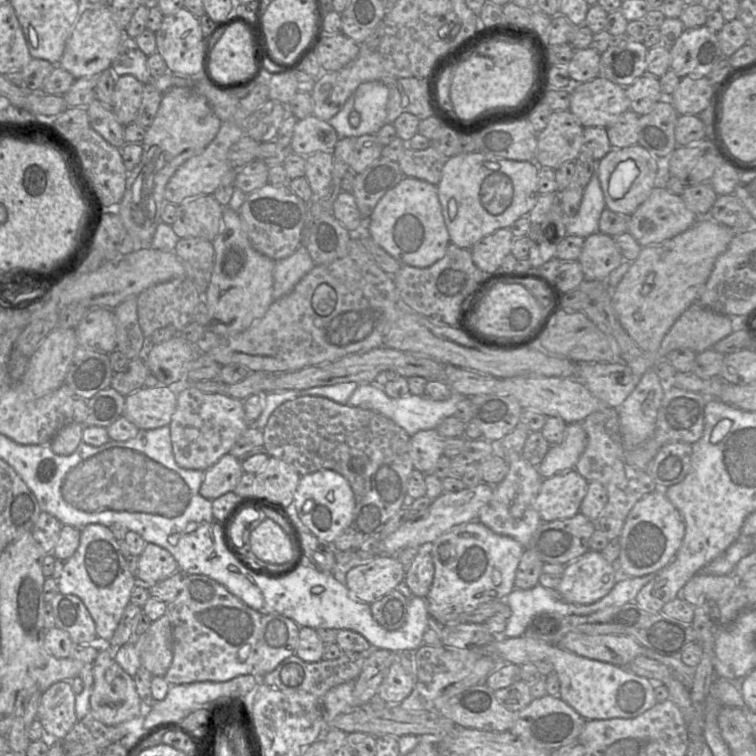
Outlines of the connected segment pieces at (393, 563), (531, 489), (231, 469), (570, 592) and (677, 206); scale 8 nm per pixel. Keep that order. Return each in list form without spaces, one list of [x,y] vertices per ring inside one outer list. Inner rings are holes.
[[[380,555],[353,567],[343,575],[343,582],[359,601],[372,604],[396,589],[405,574],[396,556]]]
[[[506,453],[506,460],[509,471],[500,483],[493,486],[492,497],[480,509],[477,520],[493,532],[509,536],[526,547],[543,522],[537,511],[536,502],[543,478],[538,468],[525,460],[521,453]]]
[[[229,453],[225,454],[204,472],[200,494],[214,500],[228,492],[233,492],[243,474],[240,460]]]
[[[589,550],[566,564],[556,591],[567,603],[593,604],[611,591],[620,576],[616,564],[607,562],[601,552]]]
[[[654,187],[648,198],[630,215],[627,232],[642,247],[645,247],[653,243],[660,243],[684,232],[697,219],[697,215],[686,206],[681,195],[674,194],[665,187]]]

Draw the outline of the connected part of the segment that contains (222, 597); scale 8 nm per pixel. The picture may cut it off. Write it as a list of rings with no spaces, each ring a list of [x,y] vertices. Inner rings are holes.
[[[202,574],[185,575],[181,591],[172,602],[167,603],[166,615],[173,634],[173,660],[164,675],[170,685],[203,681],[225,682],[240,675],[254,673],[263,615],[247,606],[216,580]]]

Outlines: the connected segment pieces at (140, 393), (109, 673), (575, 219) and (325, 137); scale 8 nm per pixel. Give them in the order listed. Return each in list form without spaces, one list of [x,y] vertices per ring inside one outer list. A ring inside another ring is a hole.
[[[142,387],[125,397],[123,416],[139,430],[156,429],[170,424],[176,407],[174,387]]]
[[[100,643],[100,650],[92,664],[93,686],[90,697],[90,714],[101,723],[114,726],[144,715],[145,708],[137,693],[133,677],[114,659],[114,650]]]
[[[595,170],[584,188],[578,211],[572,217],[566,217],[566,233],[586,238],[597,232],[605,208],[604,194]]]
[[[310,115],[295,124],[289,148],[291,152],[301,156],[309,156],[315,152],[333,154],[339,138],[328,121]]]

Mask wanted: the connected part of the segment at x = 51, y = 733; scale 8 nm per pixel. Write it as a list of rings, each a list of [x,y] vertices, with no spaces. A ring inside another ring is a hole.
[[[67,681],[56,682],[42,693],[37,719],[49,740],[63,740],[78,721],[75,700],[76,695]]]

